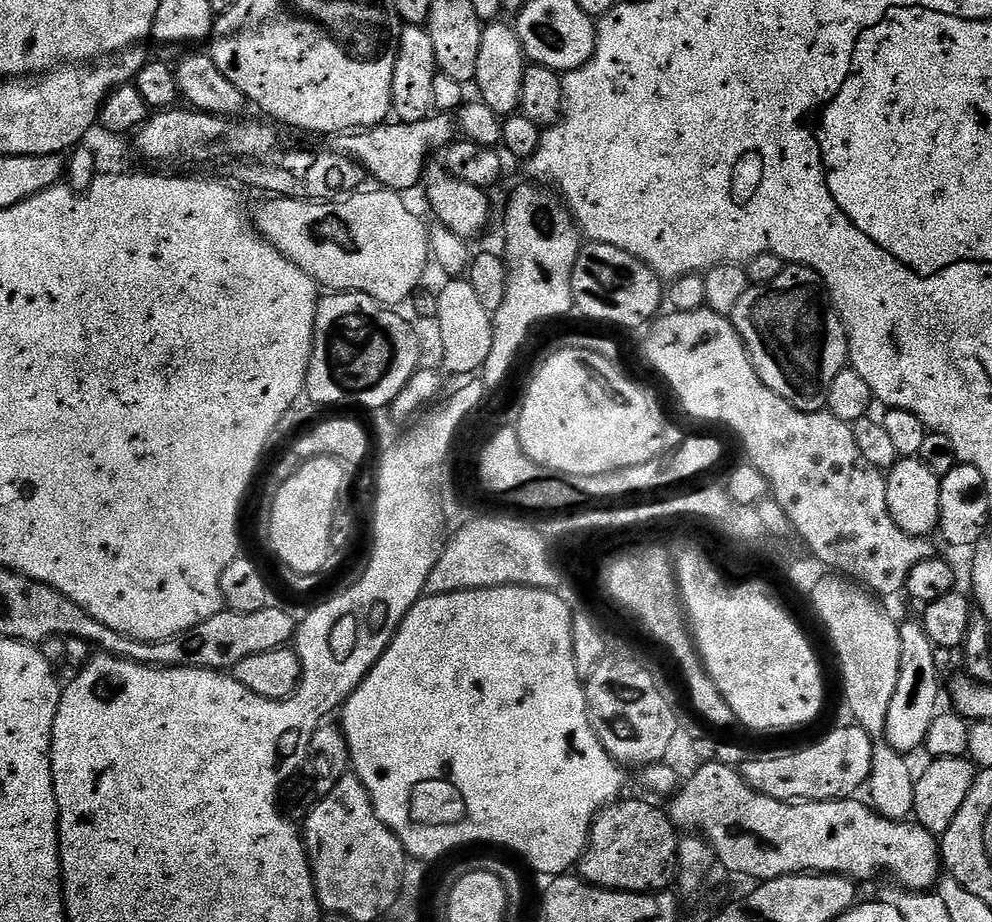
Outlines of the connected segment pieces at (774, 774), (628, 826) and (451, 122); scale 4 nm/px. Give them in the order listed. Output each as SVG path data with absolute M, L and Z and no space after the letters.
M862 727L836 728L813 744L784 748L781 752L749 755L742 765L742 775L752 787L777 796L779 800L824 800L844 798L855 788L869 783L873 740Z
M617 799L607 805L592 824L592 835L588 837L588 847L580 857L578 872L583 879L613 890L647 891L665 887L668 875L676 868L676 846L678 832L669 813L644 800Z
M430 114L424 120L409 124L385 122L349 135L346 152L371 179L373 176L380 183L377 185L381 189L408 194L415 184L417 187L423 181L424 169L430 163L428 155L447 149L457 132L457 121L448 114Z

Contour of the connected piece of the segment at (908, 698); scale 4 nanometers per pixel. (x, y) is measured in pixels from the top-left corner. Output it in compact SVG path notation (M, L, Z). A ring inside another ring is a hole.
M912 620L903 621L899 625L901 638L901 662L900 673L898 674L897 686L894 689L894 696L890 698L889 710L886 713L884 738L891 747L894 747L903 754L911 754L917 747L923 745L926 734L930 730L930 722L936 716L938 705L936 699L940 696L940 668L936 665L938 649L932 643L931 638L926 634L923 623Z

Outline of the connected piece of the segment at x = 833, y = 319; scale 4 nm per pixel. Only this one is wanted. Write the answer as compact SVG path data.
M788 264L782 274L778 274L778 278L770 278L770 282L749 283L746 292L738 298L738 306L734 306L730 313L730 319L743 338L748 356L762 382L770 386L774 394L786 398L801 410L815 405L812 404L815 400L823 401L830 390L830 382L834 382L834 378L849 363L848 335L840 315L832 306L824 279L804 264Z

